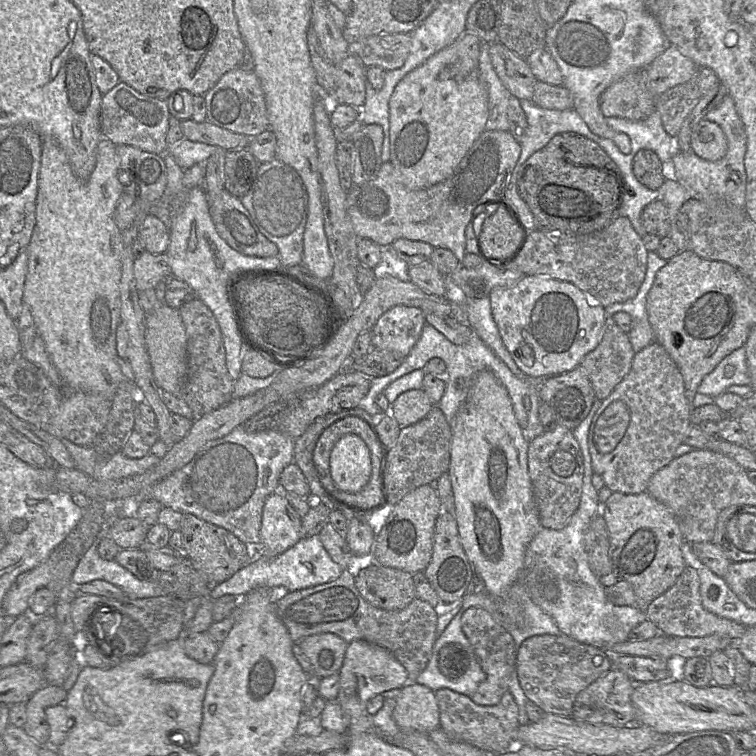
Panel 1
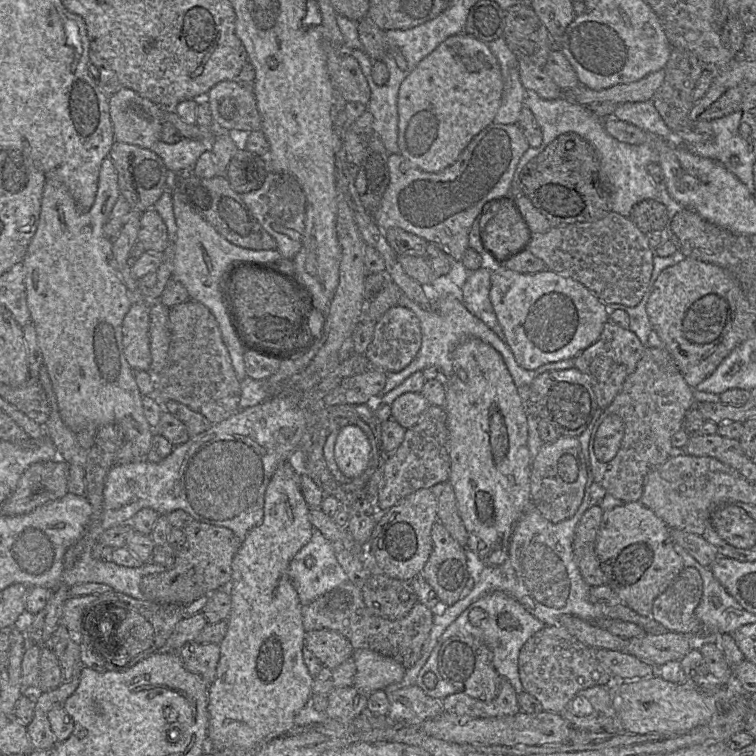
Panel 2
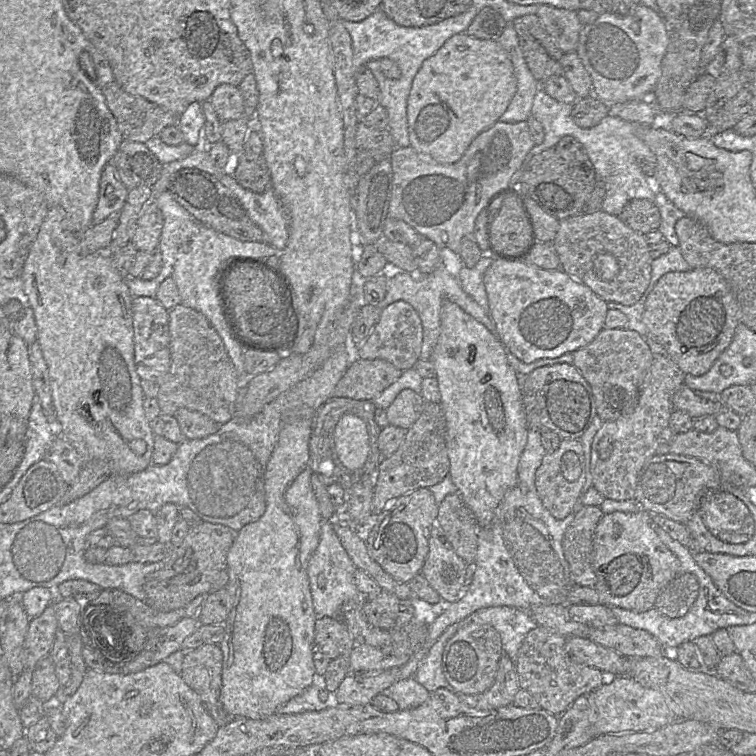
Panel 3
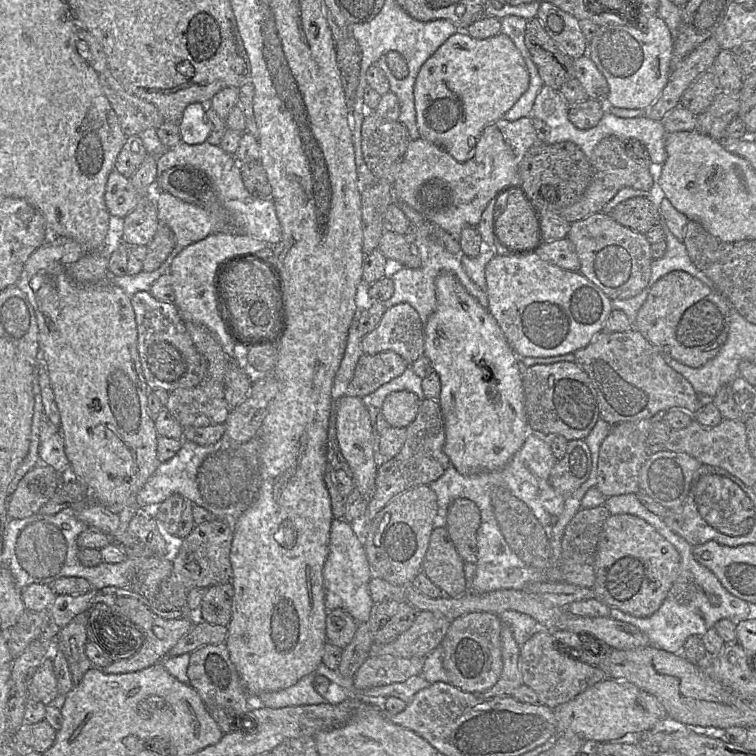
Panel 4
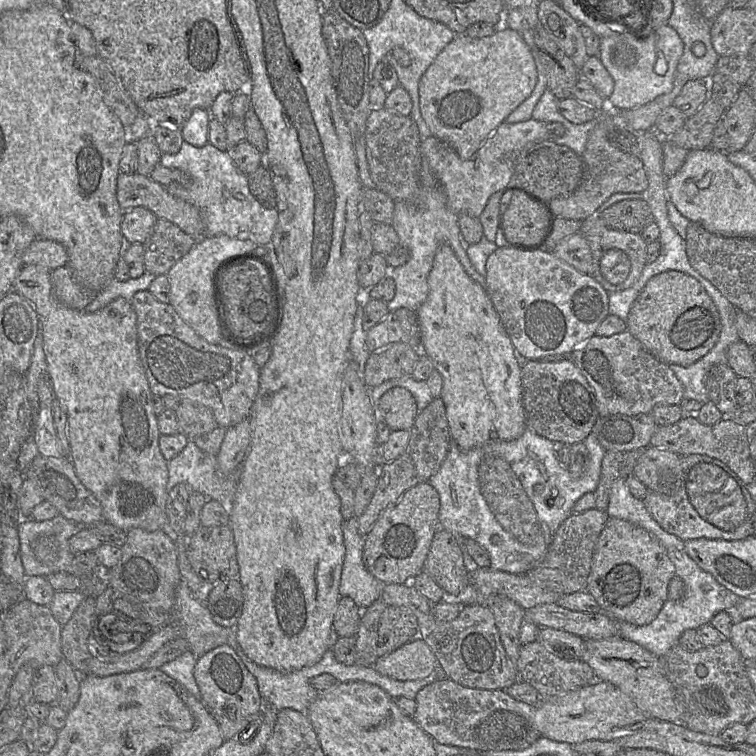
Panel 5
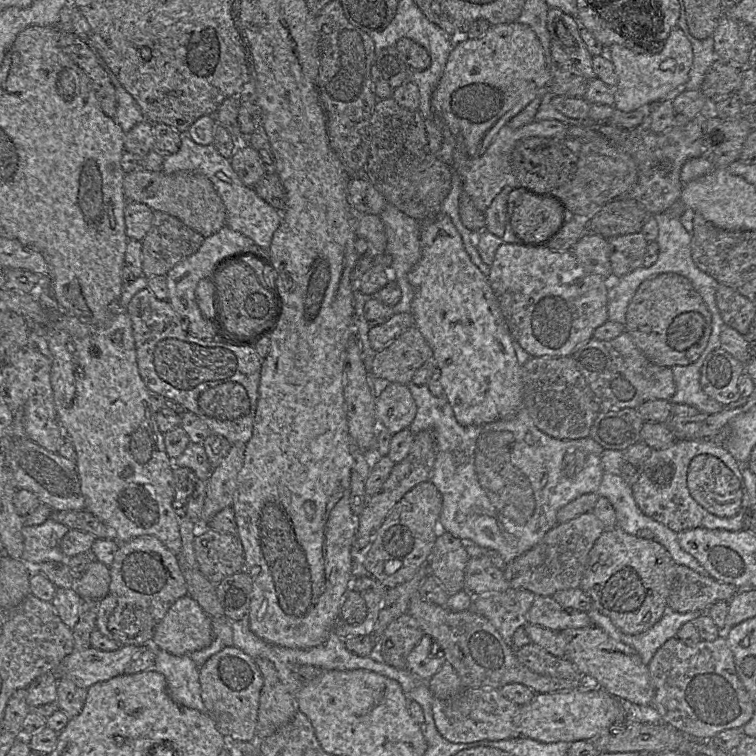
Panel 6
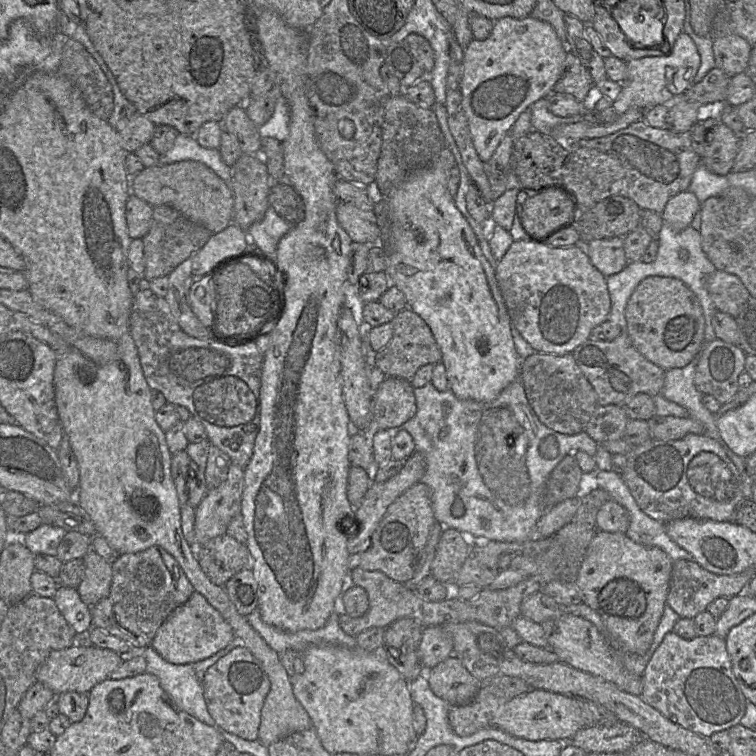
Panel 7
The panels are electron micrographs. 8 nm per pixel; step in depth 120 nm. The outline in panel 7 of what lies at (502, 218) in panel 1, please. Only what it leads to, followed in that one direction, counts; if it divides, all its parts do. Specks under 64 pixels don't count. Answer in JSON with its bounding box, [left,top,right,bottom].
[521,187,575,237]

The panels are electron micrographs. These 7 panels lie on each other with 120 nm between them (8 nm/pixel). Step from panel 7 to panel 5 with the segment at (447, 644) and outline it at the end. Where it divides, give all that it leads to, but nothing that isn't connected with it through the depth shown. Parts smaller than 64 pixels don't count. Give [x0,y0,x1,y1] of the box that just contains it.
[372,637,446,681]

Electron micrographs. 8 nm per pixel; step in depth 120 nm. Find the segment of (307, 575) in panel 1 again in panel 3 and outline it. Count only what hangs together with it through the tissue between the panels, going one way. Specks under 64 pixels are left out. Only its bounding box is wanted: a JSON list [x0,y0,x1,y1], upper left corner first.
[307,521,364,618]

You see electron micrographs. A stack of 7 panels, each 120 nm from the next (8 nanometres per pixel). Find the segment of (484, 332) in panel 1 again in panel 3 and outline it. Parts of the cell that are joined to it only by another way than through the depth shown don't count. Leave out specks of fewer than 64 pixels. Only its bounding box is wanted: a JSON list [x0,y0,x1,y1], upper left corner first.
[458,249,499,310]

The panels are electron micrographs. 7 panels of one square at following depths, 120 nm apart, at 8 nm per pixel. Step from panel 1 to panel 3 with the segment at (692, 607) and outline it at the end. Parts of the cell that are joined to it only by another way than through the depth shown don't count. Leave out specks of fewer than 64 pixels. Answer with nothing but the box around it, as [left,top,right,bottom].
[654,572,699,618]

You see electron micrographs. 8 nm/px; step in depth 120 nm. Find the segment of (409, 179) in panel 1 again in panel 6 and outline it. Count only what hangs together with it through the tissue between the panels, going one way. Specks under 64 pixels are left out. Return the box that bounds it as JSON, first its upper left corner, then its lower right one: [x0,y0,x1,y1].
[431,21,550,157]

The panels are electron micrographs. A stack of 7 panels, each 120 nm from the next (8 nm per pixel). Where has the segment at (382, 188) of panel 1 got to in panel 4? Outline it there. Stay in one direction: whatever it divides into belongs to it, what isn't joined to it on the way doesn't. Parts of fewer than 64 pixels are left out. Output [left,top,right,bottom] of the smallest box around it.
[393,116,540,237]

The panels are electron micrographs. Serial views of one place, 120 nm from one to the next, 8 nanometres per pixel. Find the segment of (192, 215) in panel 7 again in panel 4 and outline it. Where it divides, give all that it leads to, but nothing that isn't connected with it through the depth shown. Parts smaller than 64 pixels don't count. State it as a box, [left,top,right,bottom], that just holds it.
[104,169,143,218]

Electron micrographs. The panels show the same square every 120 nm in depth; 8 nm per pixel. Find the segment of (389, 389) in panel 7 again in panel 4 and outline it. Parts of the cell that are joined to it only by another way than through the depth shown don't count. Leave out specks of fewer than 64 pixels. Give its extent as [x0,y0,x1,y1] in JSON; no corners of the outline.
[380,390,421,428]

